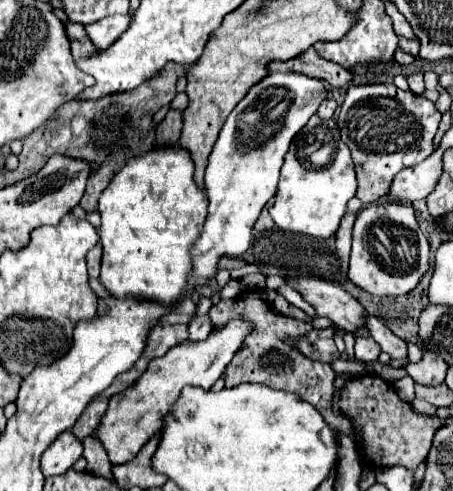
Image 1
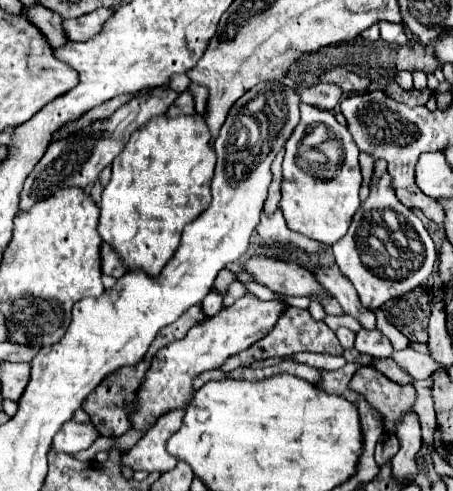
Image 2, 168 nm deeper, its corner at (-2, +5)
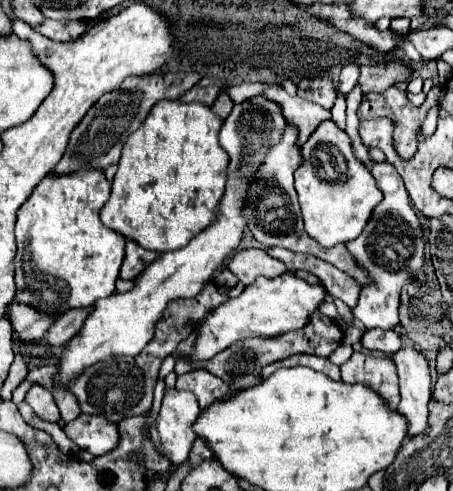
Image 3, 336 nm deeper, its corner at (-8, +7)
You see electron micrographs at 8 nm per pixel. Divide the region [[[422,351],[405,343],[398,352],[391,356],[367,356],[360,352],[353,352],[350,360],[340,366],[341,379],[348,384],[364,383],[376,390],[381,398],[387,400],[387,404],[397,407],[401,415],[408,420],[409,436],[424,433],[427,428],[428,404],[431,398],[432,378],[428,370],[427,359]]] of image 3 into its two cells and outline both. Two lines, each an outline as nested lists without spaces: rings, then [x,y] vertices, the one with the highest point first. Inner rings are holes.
[[[405,343],[391,355],[399,376],[400,403],[398,411],[408,420],[409,436],[424,433],[427,428],[428,404],[432,378],[422,351]]]
[[[353,352],[350,360],[339,367],[341,379],[348,384],[364,383],[376,390],[387,404],[398,407],[400,403],[399,376],[390,356],[367,356]]]

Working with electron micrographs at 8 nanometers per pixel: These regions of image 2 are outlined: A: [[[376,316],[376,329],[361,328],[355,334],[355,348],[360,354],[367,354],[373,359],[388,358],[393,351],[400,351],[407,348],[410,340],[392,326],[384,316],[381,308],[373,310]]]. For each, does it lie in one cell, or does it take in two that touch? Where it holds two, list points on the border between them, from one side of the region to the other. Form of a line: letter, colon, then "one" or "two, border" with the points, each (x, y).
A: two, border (376, 329), (390, 342), (393, 350)

